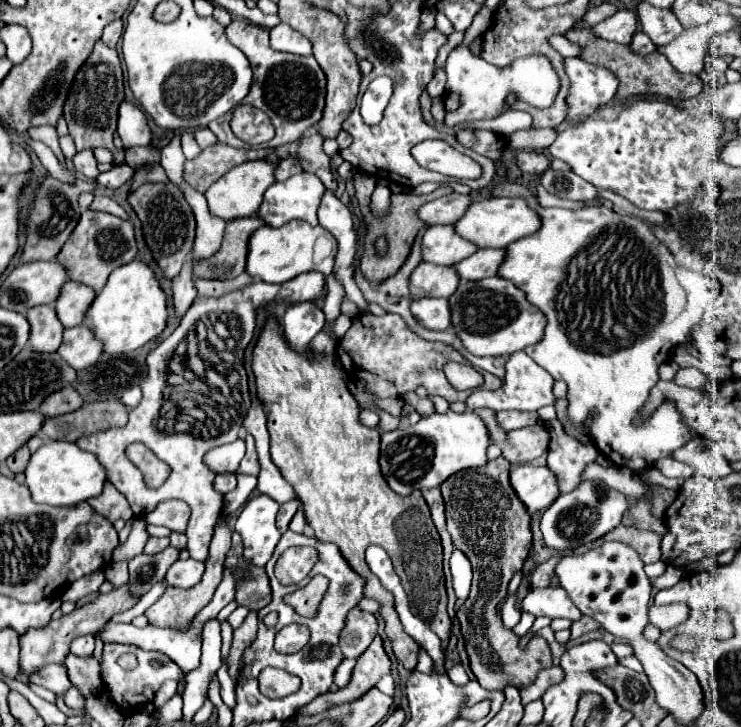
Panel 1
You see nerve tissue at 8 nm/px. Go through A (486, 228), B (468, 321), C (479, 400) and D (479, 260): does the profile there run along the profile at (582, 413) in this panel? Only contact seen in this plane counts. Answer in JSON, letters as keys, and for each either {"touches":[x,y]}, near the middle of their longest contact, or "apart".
{"A":{"touches":[531,206]},"B":{"touches":[529,302]},"C":{"touches":[539,364]},"D":{"touches":[502,262]}}

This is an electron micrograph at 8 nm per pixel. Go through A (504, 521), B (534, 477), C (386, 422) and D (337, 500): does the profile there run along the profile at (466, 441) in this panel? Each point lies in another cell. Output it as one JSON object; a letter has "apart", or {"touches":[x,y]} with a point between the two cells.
{"A":{"touches":[461,470]},"B":"apart","C":{"touches":[393,429]},"D":{"touches":[383,475]}}

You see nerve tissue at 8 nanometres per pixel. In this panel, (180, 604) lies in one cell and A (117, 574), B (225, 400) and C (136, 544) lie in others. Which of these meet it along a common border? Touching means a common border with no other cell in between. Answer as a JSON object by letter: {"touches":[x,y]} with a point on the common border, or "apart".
{"A":"apart","B":{"touches":[212,536]},"C":"apart"}

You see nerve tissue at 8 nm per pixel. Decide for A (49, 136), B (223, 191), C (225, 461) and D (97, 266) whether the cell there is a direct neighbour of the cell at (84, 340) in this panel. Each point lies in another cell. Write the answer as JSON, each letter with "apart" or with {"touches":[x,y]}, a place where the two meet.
{"A":"apart","B":"apart","C":"apart","D":"apart"}

